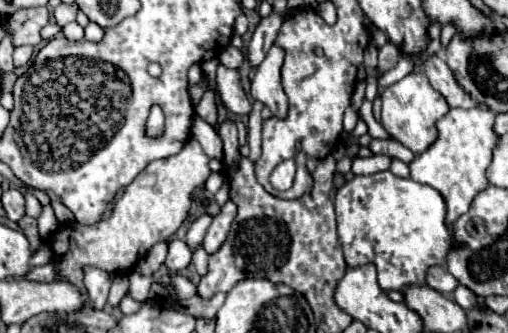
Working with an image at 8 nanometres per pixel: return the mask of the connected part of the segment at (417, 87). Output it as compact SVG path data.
M415 71L387 87L385 93L381 95L381 101L383 101L381 125L393 139L401 141L413 153L423 153L437 139L435 121L439 121L449 111L445 97L439 91L435 91L429 85L429 81L425 81L425 75L421 71Z

